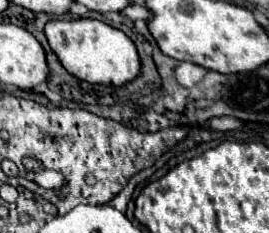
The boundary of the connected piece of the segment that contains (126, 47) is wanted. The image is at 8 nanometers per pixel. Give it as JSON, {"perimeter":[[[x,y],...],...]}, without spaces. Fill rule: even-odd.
{"perimeter":[[[77,18],[77,20],[49,20],[43,28],[51,50],[57,54],[59,62],[71,76],[91,82],[91,84],[107,84],[107,86],[123,86],[125,82],[139,76],[141,62],[135,50],[135,44],[117,28],[93,20],[93,18]]]}

